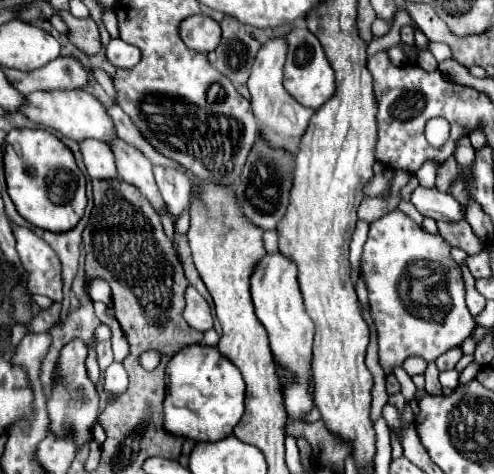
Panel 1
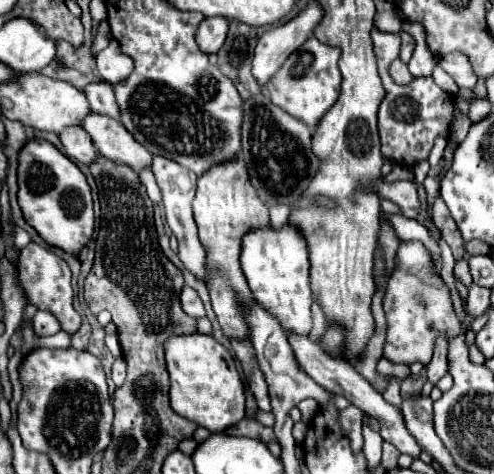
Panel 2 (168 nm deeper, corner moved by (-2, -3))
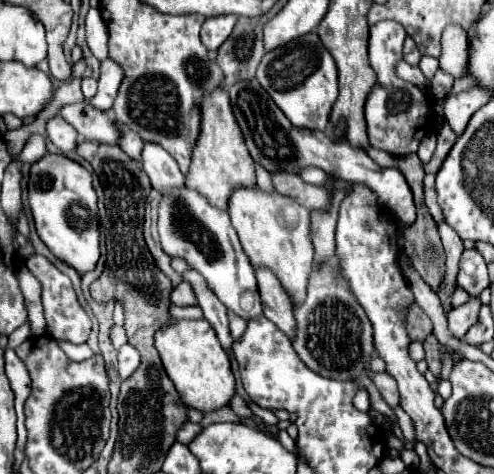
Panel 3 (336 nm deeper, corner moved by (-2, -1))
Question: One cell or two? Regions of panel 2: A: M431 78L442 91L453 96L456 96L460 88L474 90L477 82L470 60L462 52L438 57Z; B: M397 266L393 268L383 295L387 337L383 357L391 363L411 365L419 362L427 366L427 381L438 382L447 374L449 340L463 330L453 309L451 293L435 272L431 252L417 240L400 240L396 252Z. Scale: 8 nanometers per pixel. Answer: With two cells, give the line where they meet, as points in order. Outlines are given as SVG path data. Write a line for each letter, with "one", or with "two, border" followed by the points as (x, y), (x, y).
A: two, border (437, 65), (449, 76), (460, 87)
B: two, border (448, 340), (442, 334), (434, 342), (432, 355), (427, 365)

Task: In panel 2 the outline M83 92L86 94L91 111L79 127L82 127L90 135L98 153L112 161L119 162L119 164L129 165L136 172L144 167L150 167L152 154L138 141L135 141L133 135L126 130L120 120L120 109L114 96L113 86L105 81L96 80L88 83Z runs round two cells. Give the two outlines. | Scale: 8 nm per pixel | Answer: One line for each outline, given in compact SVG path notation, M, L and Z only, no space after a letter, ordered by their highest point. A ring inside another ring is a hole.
M96 80L84 87L90 110L101 113L102 116L120 120L120 109L114 96L113 86L105 81Z
M91 110L79 127L90 135L98 153L104 157L129 165L136 172L151 166L152 154L135 141L121 120Z

